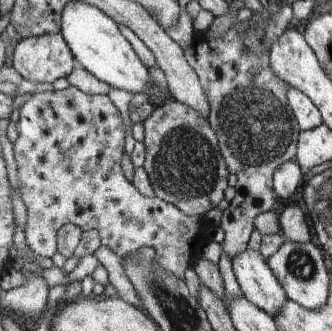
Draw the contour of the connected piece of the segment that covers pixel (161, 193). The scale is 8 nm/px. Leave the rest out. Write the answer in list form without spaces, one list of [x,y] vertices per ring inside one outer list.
[[[168,99],[163,104],[155,106],[152,114],[142,124],[145,133],[143,168],[148,174],[155,195],[161,200],[179,206],[189,216],[204,217],[210,209],[217,207],[218,203],[224,199],[224,191],[228,187],[229,171],[219,148],[218,136],[212,129],[208,118],[183,102]]]

